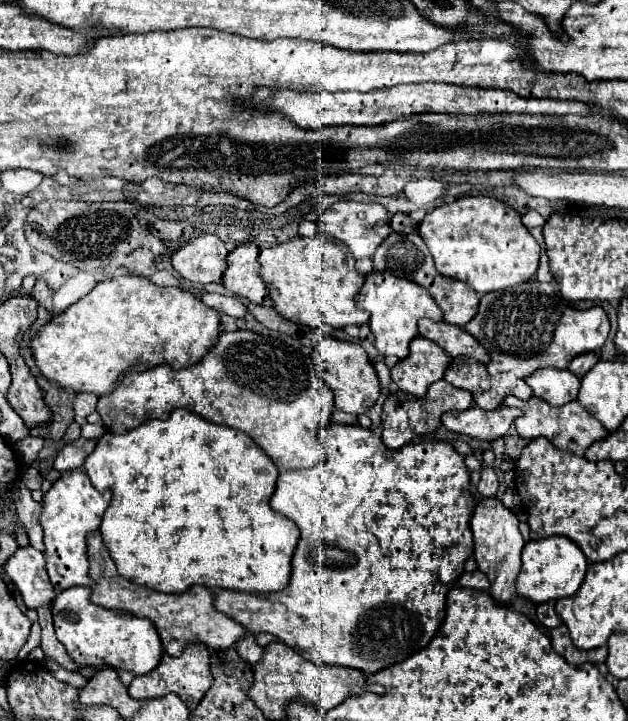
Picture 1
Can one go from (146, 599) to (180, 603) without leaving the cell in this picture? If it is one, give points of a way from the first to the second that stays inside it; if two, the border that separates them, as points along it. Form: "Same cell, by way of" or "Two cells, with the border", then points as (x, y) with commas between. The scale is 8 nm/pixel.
Same cell, by way of (157, 600)

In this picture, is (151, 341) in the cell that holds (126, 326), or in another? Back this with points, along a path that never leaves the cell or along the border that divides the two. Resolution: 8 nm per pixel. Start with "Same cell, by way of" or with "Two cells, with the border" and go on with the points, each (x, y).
Same cell, by way of (127, 335)

